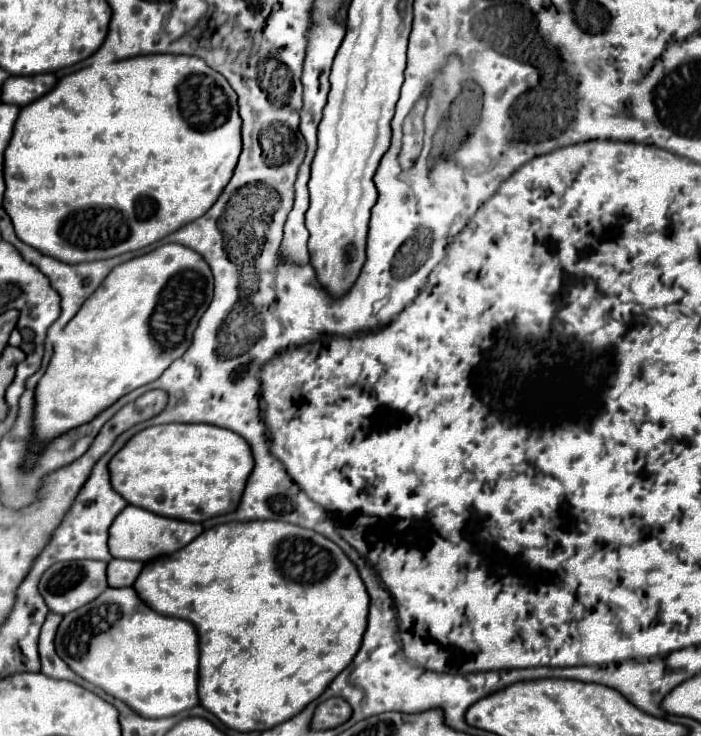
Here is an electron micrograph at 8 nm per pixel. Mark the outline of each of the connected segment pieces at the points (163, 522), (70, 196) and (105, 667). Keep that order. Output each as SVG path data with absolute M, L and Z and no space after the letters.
M127 505L109 529L109 551L117 559L119 557L163 557L183 549L201 533L203 533L203 527L199 523L169 519L169 517L149 513L141 507Z
M139 55L111 65L89 65L71 75L59 79L51 93L43 95L39 101L23 107L13 129L11 143L5 151L5 201L3 207L9 213L15 233L19 239L37 251L51 255L65 263L83 263L109 259L127 251L143 249L155 241L161 241L169 233L181 229L183 225L205 215L211 205L219 199L223 187L233 177L241 155L241 117L237 107L237 93L231 89L227 79L211 69L203 59L189 55Z
M107 589L95 601L83 605L75 613L63 617L57 631L57 655L85 681L101 687L105 693L131 705L141 717L171 717L199 705L197 669L199 669L199 637L189 621L155 613L137 595L135 589Z

